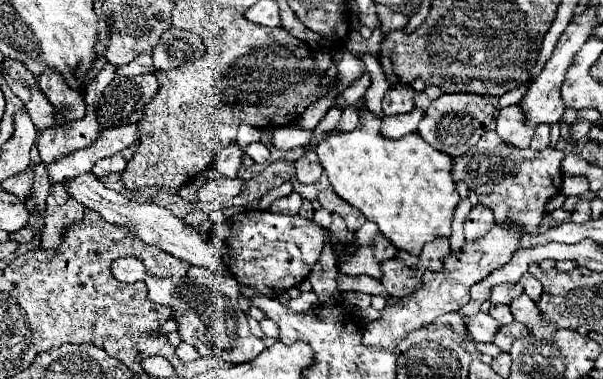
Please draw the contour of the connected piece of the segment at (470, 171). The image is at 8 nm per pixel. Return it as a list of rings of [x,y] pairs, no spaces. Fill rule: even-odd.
[[[487,129],[481,135],[479,143],[473,149],[469,149],[469,153],[465,153],[461,157],[453,157],[451,177],[455,183],[463,181],[469,191],[475,191],[479,195],[479,203],[487,205],[495,213],[495,219],[507,231],[525,231],[525,233],[537,235],[541,217],[545,213],[545,203],[549,201],[549,197],[555,197],[557,193],[561,193],[561,181],[563,181],[561,161],[563,161],[563,157],[565,157],[565,153],[557,151],[557,149],[543,149],[543,151],[509,149],[509,145],[501,145],[501,137],[497,137],[495,131]]]

